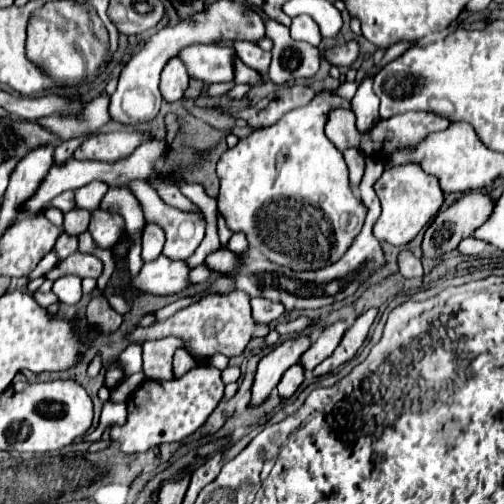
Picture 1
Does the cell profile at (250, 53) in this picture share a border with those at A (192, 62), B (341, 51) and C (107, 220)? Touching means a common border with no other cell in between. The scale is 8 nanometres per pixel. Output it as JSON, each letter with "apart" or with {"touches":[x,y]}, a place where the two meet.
{"A":{"touches":[233,49]},"B":"apart","C":"apart"}

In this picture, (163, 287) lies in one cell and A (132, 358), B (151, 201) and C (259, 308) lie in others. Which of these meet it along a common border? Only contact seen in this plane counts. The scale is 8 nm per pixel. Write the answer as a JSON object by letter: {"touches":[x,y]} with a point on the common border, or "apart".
{"A":"apart","B":{"touches":[171,258]},"C":"apart"}

